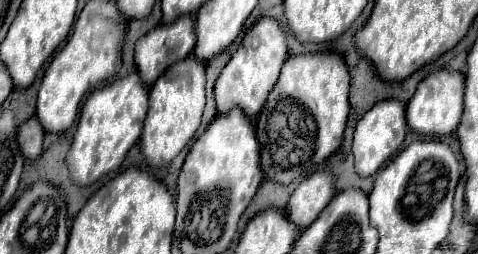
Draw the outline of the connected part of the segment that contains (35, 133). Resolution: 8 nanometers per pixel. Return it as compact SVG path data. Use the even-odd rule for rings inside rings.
M32 117L24 125L20 125L18 143L20 143L20 151L24 157L28 157L32 161L38 159L38 155L42 153L42 139L44 139L44 129L36 117Z

